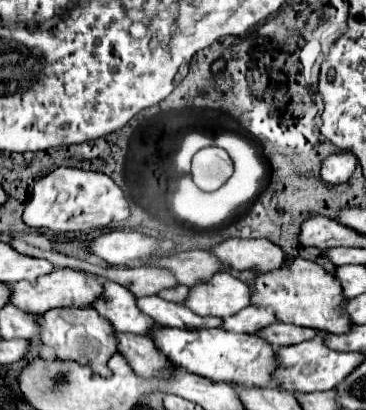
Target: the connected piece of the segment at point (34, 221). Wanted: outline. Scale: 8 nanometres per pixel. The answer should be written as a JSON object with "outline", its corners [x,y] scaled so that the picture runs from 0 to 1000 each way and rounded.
{"outline":[[[164,405],[93,449],[87,488],[71,498],[60,537],[87,556],[131,556],[148,566],[262,561],[301,541],[328,541],[355,527],[350,488],[311,439],[279,420]]]}

